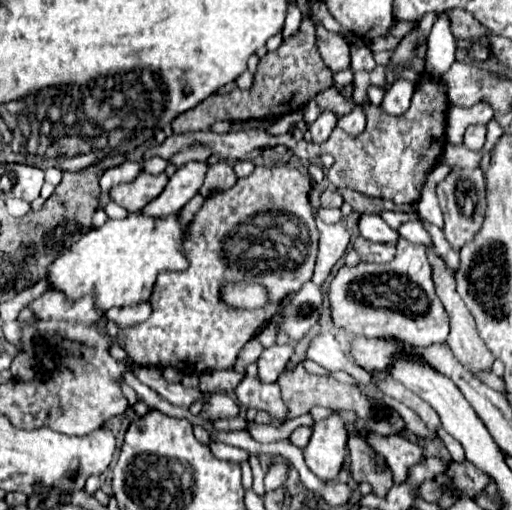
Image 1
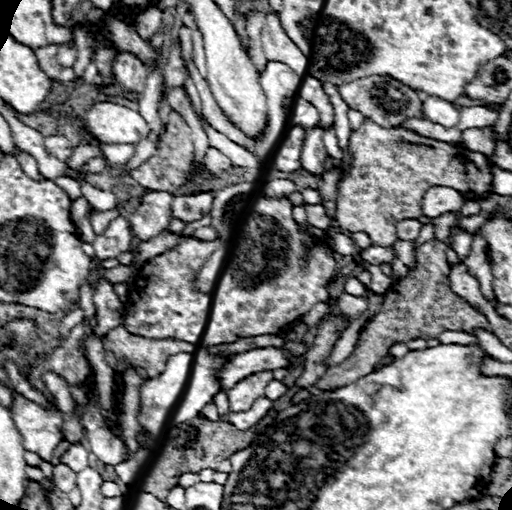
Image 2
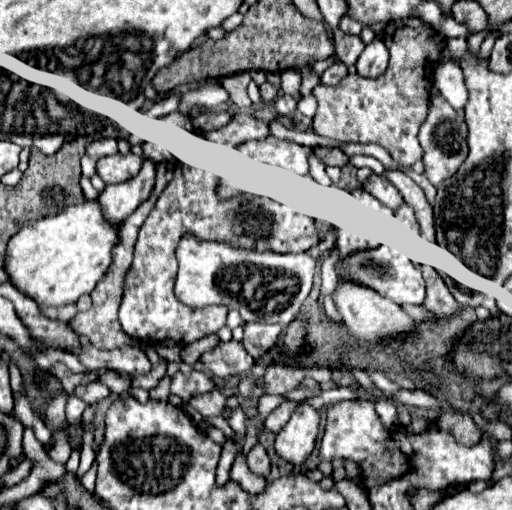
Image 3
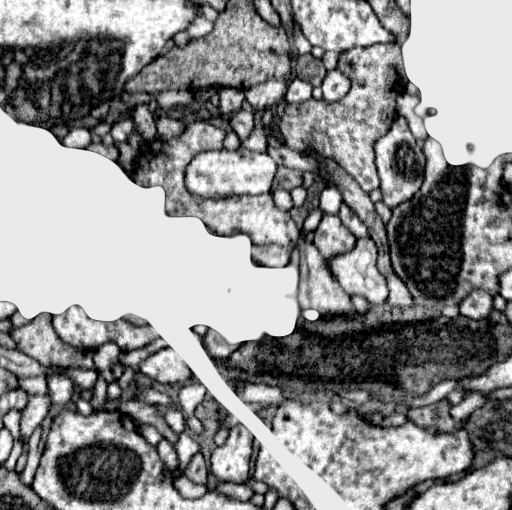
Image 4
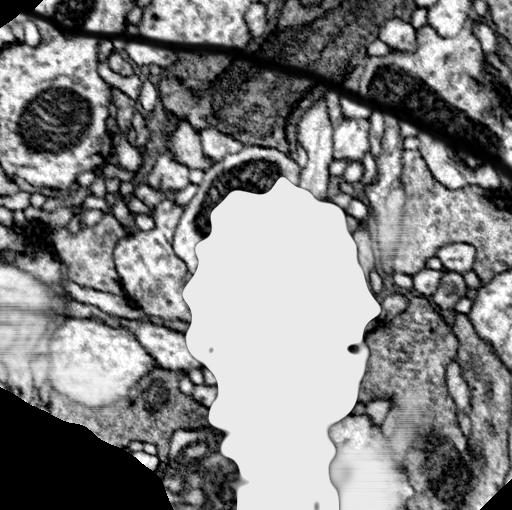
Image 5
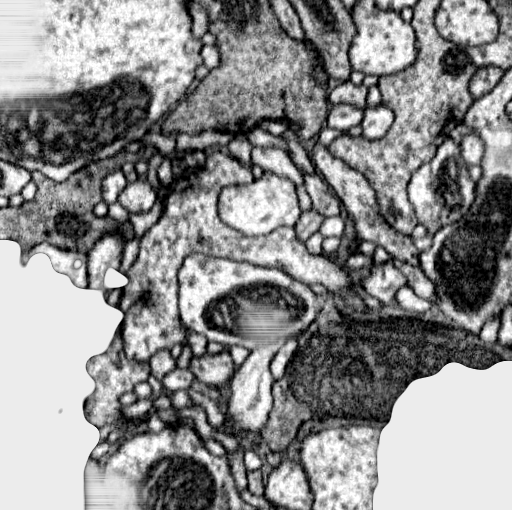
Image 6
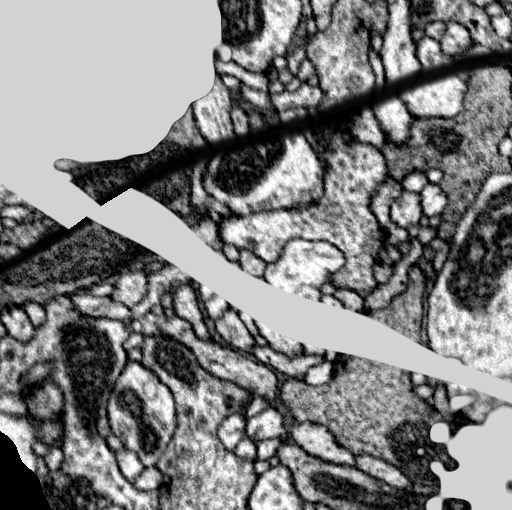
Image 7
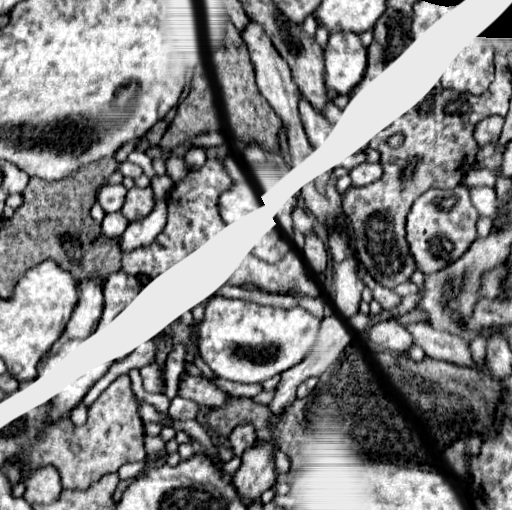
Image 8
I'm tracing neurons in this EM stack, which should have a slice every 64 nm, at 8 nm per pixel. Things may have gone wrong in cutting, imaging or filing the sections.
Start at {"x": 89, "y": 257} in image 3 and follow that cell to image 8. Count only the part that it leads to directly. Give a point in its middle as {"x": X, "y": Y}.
{"x": 21, "y": 331}

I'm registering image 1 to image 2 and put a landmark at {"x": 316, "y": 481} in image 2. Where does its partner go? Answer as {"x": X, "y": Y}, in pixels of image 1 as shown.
{"x": 88, "y": 88}

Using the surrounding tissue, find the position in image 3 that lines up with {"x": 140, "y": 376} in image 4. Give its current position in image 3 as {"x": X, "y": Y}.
{"x": 199, "y": 365}

